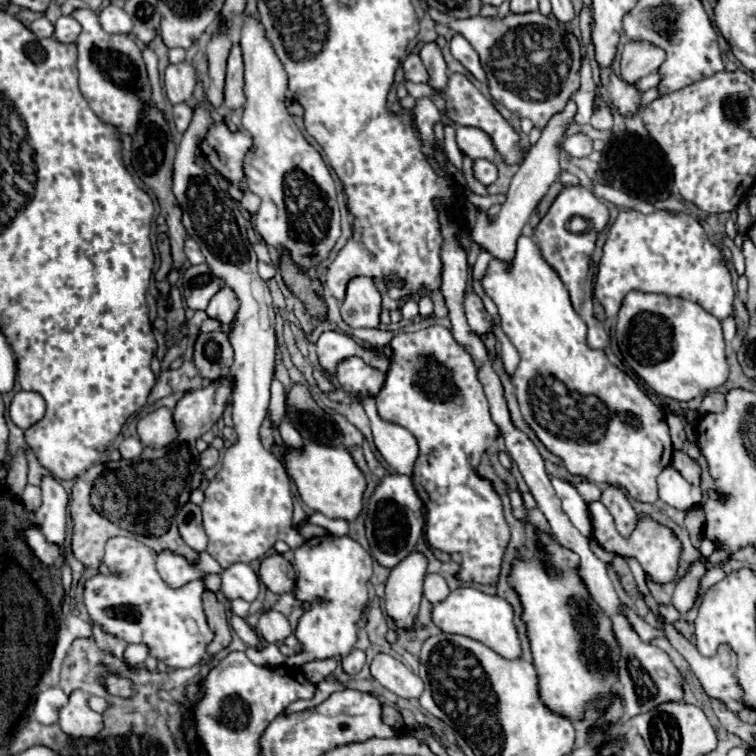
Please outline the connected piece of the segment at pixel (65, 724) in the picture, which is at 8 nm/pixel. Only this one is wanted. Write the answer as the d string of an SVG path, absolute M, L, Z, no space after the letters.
M74 691L68 705L60 709L58 725L66 735L92 739L102 731L102 715L88 707L86 693Z

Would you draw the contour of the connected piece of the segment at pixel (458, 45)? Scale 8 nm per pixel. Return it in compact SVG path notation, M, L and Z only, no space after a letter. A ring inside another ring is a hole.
M454 35L454 37L450 39L450 51L452 51L452 55L454 55L478 81L482 81L482 83L488 81L488 79L486 79L486 73L484 73L484 69L482 69L482 65L480 65L478 53L474 51L474 47L472 47L462 35Z

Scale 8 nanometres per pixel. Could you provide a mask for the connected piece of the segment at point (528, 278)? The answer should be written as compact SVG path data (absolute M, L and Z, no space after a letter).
M520 237L518 239L518 249L516 249L516 257L510 265L510 269L498 261L498 259L492 259L490 265L488 265L488 271L486 271L486 277L482 279L482 287L486 291L486 295L496 303L498 307L498 315L500 315L500 327L502 331L508 335L508 339L512 341L512 345L518 349L520 353L520 365L514 373L514 385L516 385L516 397L518 397L518 403L520 403L520 411L524 415L524 421L536 431L538 439L554 453L558 455L566 469L572 473L572 475L580 475L592 483L610 483L610 485L618 485L622 487L632 499L636 501L642 501L642 503L654 503L658 499L658 493L656 493L656 477L660 475L660 471L664 467L670 465L672 461L672 441L670 441L670 431L668 431L668 425L666 425L666 415L664 411L656 406L648 397L644 391L640 391L640 387L636 385L636 381L633 377L620 371L616 365L612 365L604 351L602 349L592 349L586 345L586 323L580 319L580 315L576 315L572 303L570 303L570 295L564 287L564 283L560 281L558 273L544 261L544 257L540 255L540 249L536 245L534 239L528 239L528 237Z

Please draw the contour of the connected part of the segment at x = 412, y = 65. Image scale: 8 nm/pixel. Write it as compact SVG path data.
M410 53L406 57L406 61L404 61L402 67L404 67L404 73L406 73L408 81L426 83L430 79L430 75L428 75L428 71L426 71L426 67L424 67L424 63L422 63L422 59L420 59L418 53Z

